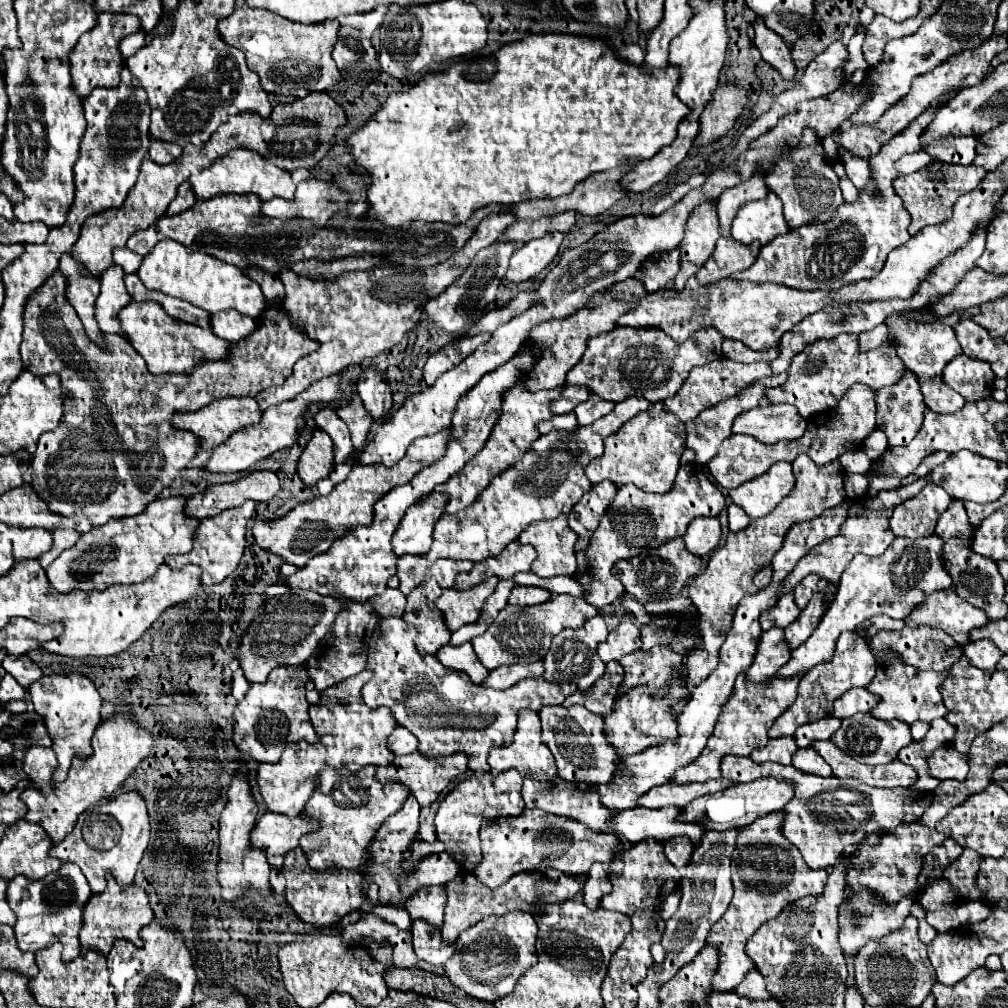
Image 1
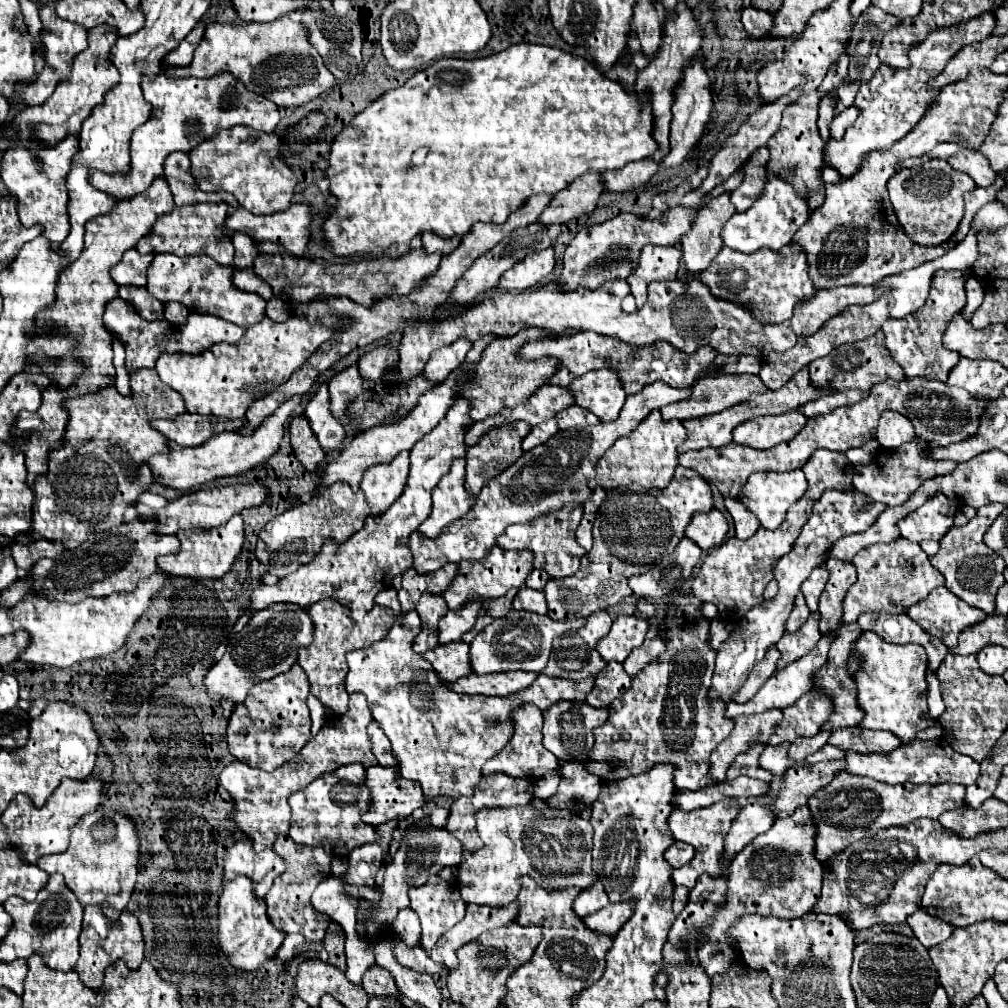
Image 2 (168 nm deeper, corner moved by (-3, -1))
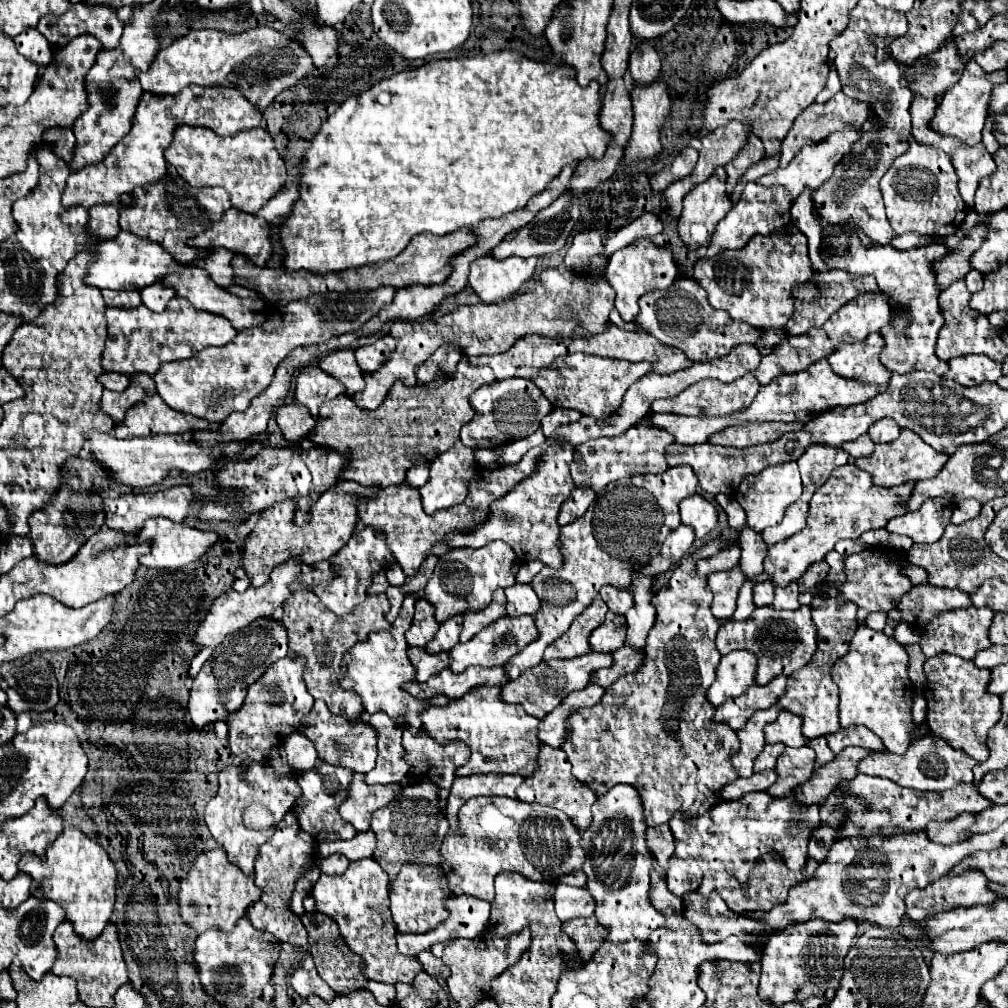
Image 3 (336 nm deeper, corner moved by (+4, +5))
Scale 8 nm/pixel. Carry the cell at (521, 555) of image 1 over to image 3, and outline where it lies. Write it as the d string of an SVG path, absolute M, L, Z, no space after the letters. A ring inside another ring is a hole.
M493 540L491 544L485 544L483 548L477 548L477 550L457 548L457 550L451 550L447 554L443 554L437 560L435 572L433 572L433 576L429 578L429 582L425 586L425 598L427 598L427 602L431 602L435 606L435 620L439 624L443 624L445 620L449 620L457 614L465 614L467 610L481 612L483 608L487 608L491 604L491 594L497 588L507 588L507 586L515 584L517 570L519 570L519 560L517 560L515 552L511 552L511 548L507 548L507 544L503 544L501 540Z

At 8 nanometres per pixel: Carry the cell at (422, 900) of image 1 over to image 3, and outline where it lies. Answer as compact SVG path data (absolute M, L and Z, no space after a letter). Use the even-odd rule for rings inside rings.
M405 866L401 868L399 876L389 882L389 900L391 900L391 914L393 922L397 926L397 932L403 934L423 934L441 924L447 918L447 912L443 908L445 898L449 896L449 884L443 872L431 870L431 868L421 868L421 866ZM407 882L409 882L409 894L407 894Z

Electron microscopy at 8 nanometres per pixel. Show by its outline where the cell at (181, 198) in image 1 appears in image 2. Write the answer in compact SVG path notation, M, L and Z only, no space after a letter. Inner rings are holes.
M182 152L170 154L170 158L164 160L164 176L170 184L176 206L192 206L192 204L200 204L200 202L208 202L208 204L226 202L226 204L230 204L230 212L236 212L236 208L238 208L238 200L232 194L226 194L226 192L206 194L206 192L198 190L198 184L194 182L194 178L190 174L188 154L182 154Z

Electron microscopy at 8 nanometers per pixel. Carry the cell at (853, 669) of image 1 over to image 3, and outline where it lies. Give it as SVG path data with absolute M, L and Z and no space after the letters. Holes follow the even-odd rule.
M781 710L779 718L777 718L773 724L767 724L767 726L765 726L765 742L767 742L767 744L777 744L777 742L781 742L781 744L785 744L785 746L799 748L799 746L803 746L807 740L805 740L805 736L801 734L797 716L789 716L787 710Z

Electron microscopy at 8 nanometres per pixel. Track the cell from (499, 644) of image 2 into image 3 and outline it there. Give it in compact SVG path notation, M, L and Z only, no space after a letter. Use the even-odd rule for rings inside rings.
M519 616L519 618L503 618L499 620L499 624L493 624L491 628L487 628L487 632L479 632L479 636L475 636L475 640L469 640L465 644L457 644L451 652L451 664L449 668L459 674L469 666L503 666L511 656L515 656L515 652L521 652L531 640L537 638L537 628L531 616Z

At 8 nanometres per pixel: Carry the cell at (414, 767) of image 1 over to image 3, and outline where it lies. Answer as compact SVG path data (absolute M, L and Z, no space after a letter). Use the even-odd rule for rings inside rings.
M355 774L353 782L349 784L347 798L339 806L339 814L357 832L367 832L371 812L375 812L377 808L387 806L399 790L401 790L401 784L369 786L369 784L365 784L363 774Z

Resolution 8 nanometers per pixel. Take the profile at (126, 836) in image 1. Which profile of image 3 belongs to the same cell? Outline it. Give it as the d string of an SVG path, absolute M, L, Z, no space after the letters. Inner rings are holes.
M69 826L55 844L47 850L45 860L23 854L19 872L31 876L31 896L57 902L65 912L65 922L71 922L75 934L83 940L95 940L109 922L115 904L115 864L95 838L87 838L77 826Z

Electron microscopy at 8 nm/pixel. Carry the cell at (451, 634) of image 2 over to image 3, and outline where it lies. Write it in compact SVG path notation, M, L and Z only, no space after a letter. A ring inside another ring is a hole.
M453 616L451 620L443 622L439 626L437 636L425 646L429 654L439 654L439 652L449 652L457 642L459 642L459 632L463 626L463 616Z

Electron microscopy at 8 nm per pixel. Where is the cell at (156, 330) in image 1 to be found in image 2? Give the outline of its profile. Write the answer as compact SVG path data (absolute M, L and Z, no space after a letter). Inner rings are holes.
M292 316L286 322L274 322L264 318L250 326L236 344L214 344L198 354L186 352L162 352L156 360L156 372L164 384L184 396L188 412L216 416L216 418L244 418L252 400L276 390L290 374L300 368L322 342L330 340L332 328L310 324L304 318ZM264 382L260 394L252 394L246 388Z

